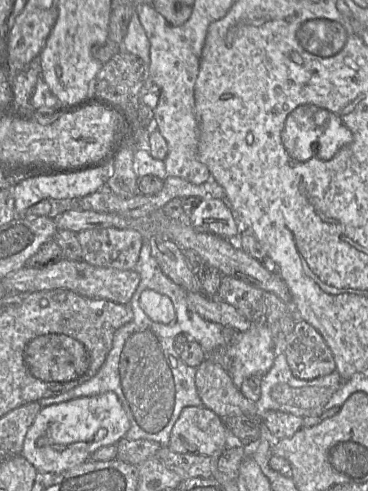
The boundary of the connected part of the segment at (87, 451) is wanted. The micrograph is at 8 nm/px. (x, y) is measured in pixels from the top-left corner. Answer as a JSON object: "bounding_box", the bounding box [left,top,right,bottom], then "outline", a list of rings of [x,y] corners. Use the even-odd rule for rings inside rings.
{"bounding_box":[21,392,131,473],"outline":[[[114,392],[81,397],[42,407],[30,426],[21,455],[38,472],[60,473],[88,461],[101,447],[117,445],[131,427],[127,414]]]}

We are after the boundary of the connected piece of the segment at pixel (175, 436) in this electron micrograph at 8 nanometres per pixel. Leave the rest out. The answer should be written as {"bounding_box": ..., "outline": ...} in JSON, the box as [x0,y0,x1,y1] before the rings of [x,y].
{"bounding_box":[168,406,230,457],"outline":[[[205,406],[185,407],[175,422],[168,447],[180,454],[211,457],[230,445],[223,419]]]}

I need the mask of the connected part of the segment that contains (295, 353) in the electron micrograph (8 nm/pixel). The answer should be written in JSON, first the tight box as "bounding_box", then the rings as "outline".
{"bounding_box":[284,320,336,380],"outline":[[[297,320],[284,351],[293,375],[313,380],[336,370],[332,351],[322,335],[304,320]]]}

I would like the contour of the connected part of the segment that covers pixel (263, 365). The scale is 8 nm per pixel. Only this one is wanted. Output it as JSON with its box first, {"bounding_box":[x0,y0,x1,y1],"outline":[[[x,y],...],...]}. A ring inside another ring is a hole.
{"bounding_box":[227,322,277,388],"outline":[[[265,322],[252,324],[249,330],[240,332],[237,336],[237,340],[227,346],[227,354],[230,358],[229,374],[237,388],[249,377],[264,376],[272,368],[277,356],[269,326]]]}

